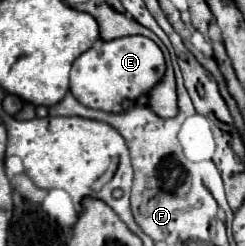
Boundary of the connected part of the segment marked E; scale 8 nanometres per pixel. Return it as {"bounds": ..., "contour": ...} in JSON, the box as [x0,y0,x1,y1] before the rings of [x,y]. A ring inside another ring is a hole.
{"bounds":[71,35,165,111],"contour":[[[129,35],[113,41],[99,39],[79,55],[71,67],[71,93],[85,107],[99,111],[125,111],[129,103],[147,95],[165,75],[165,57],[155,41],[143,35]]]}

